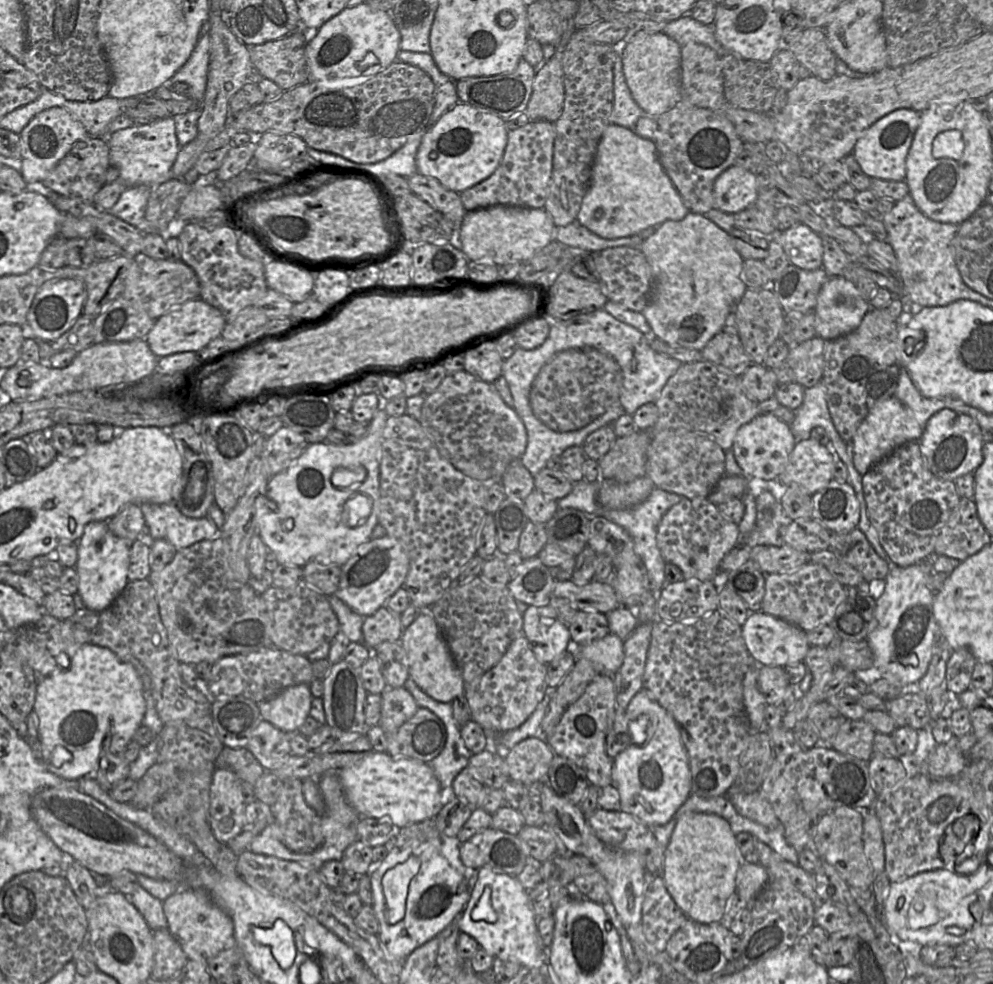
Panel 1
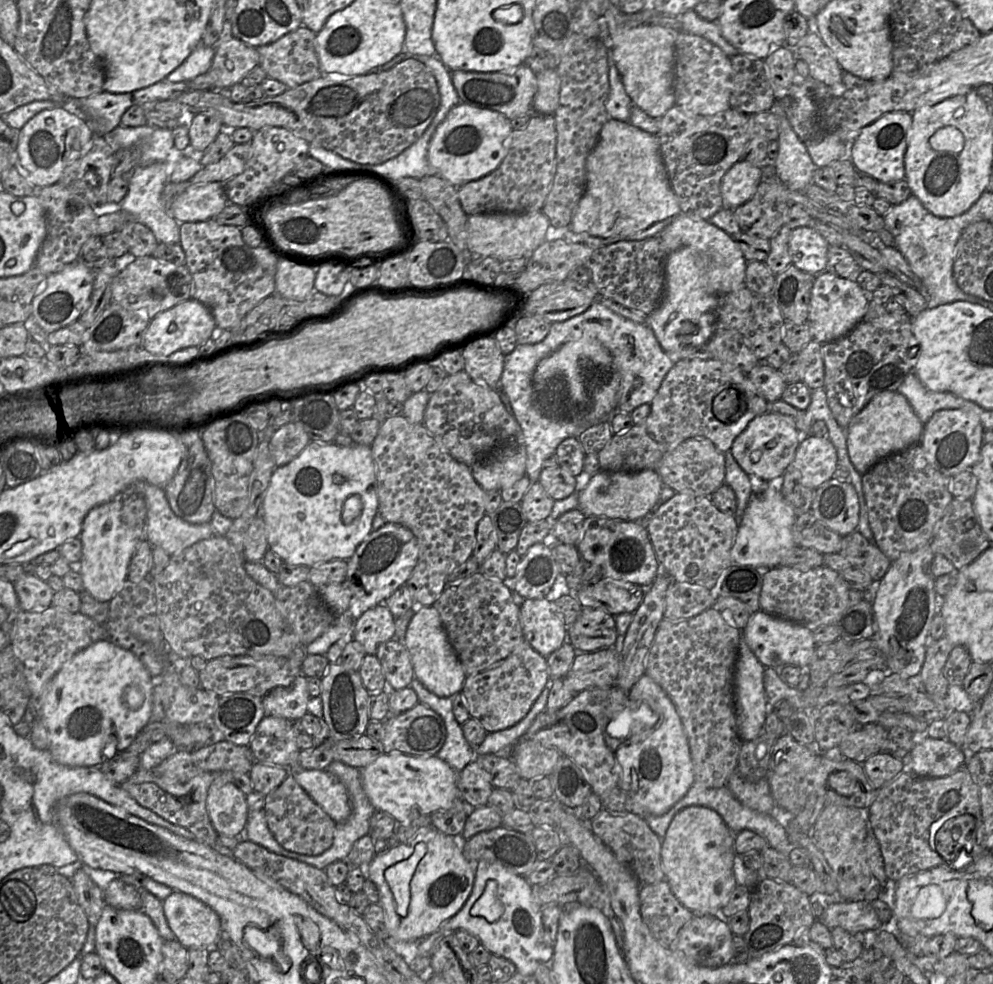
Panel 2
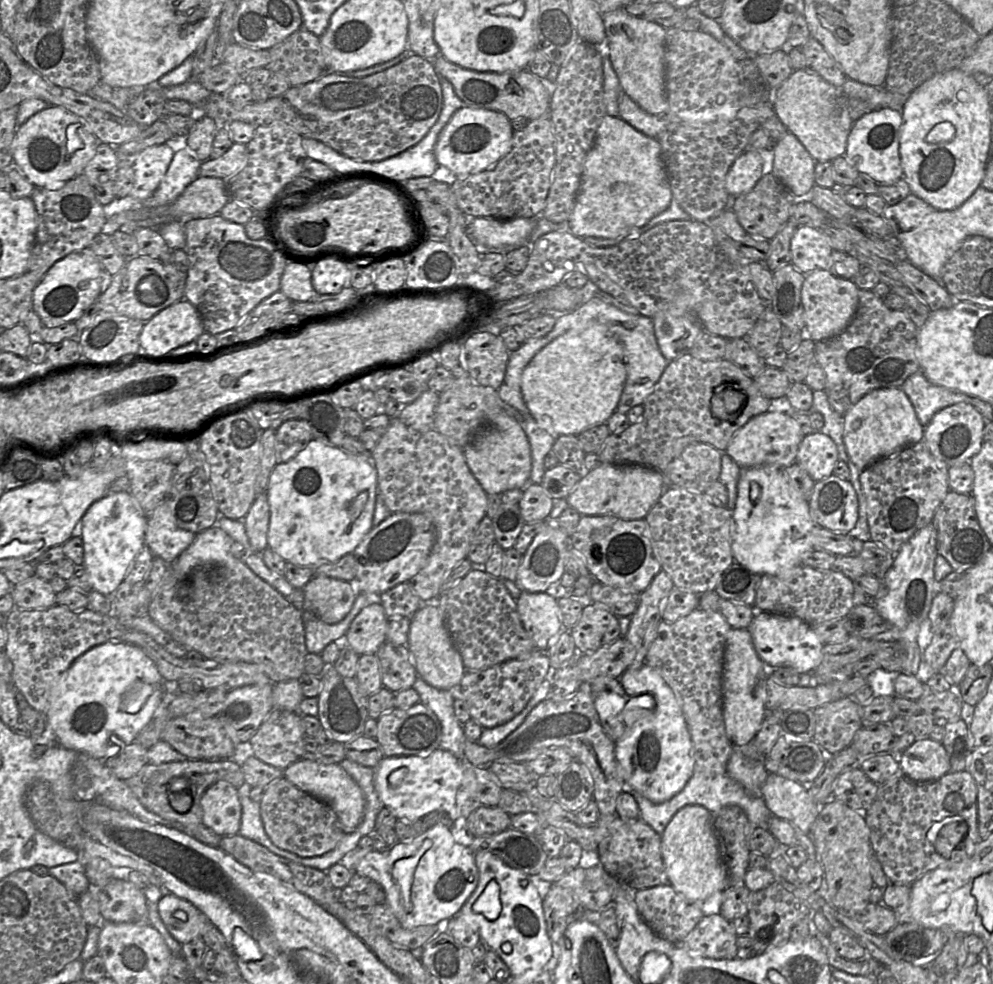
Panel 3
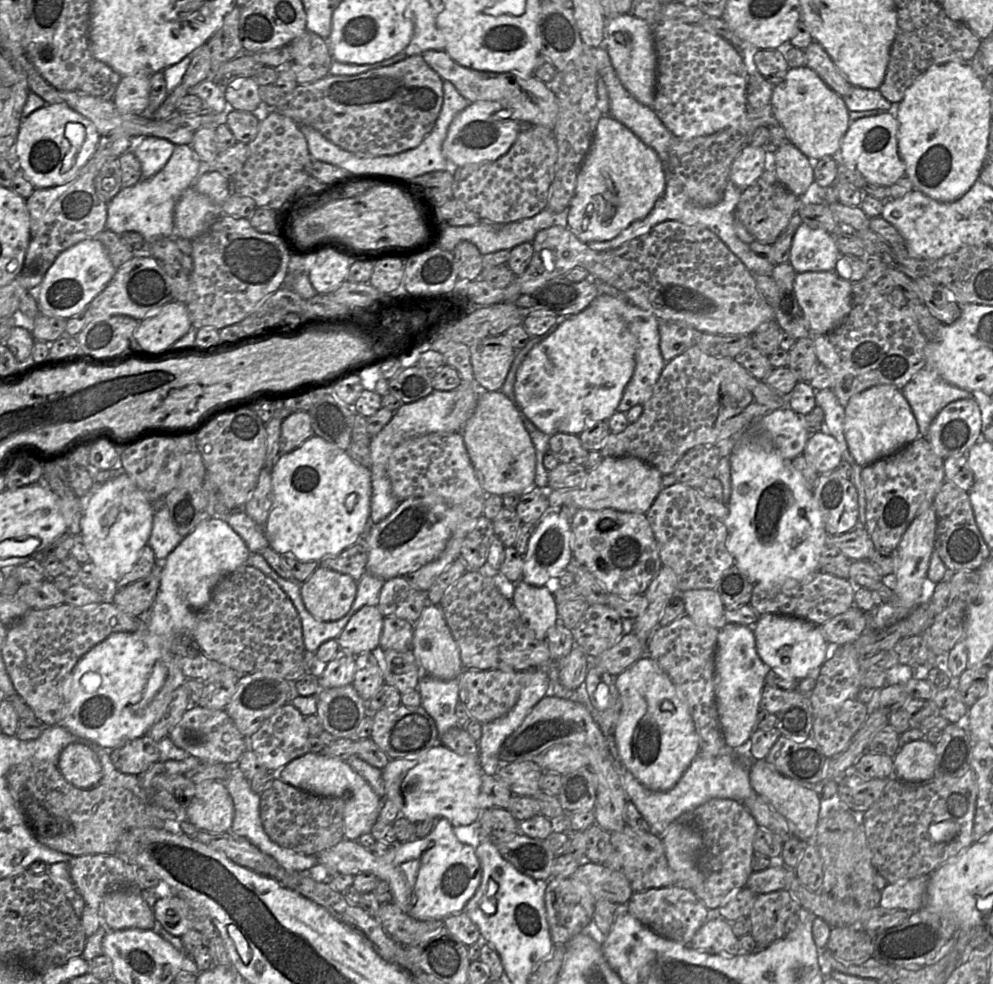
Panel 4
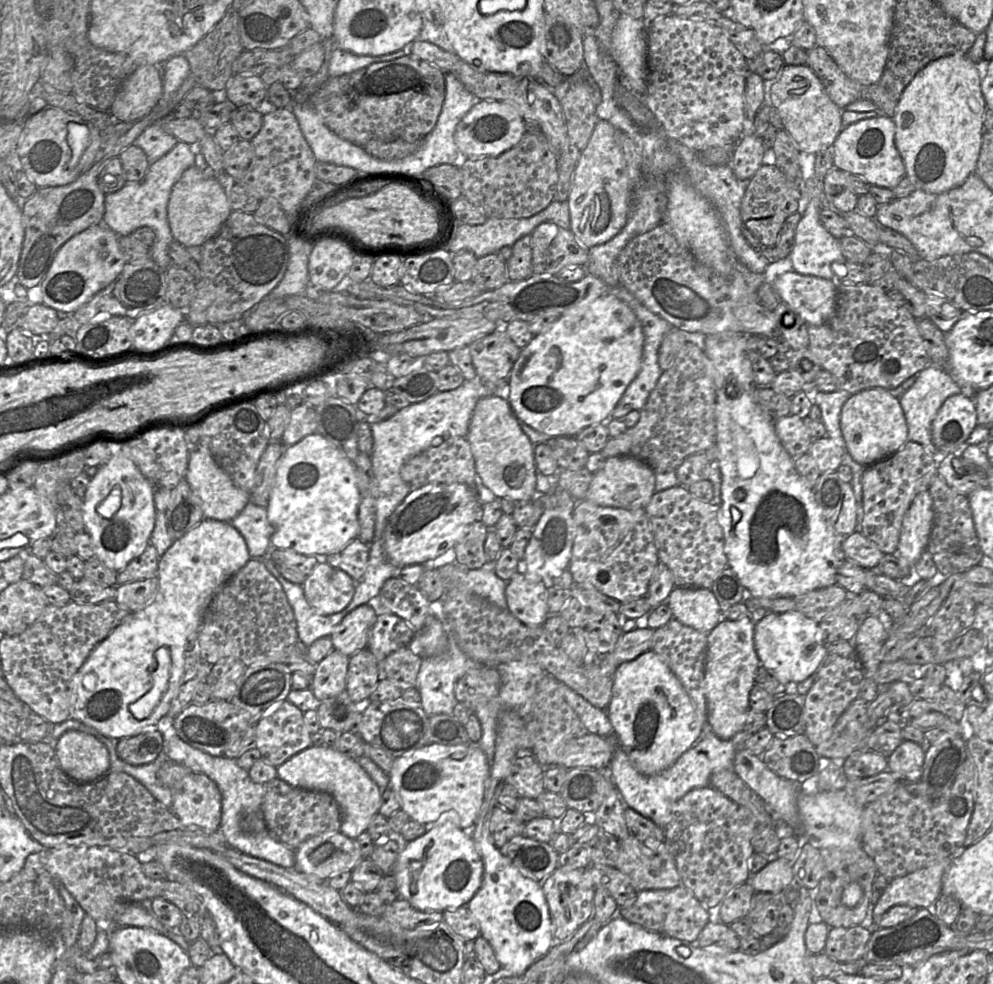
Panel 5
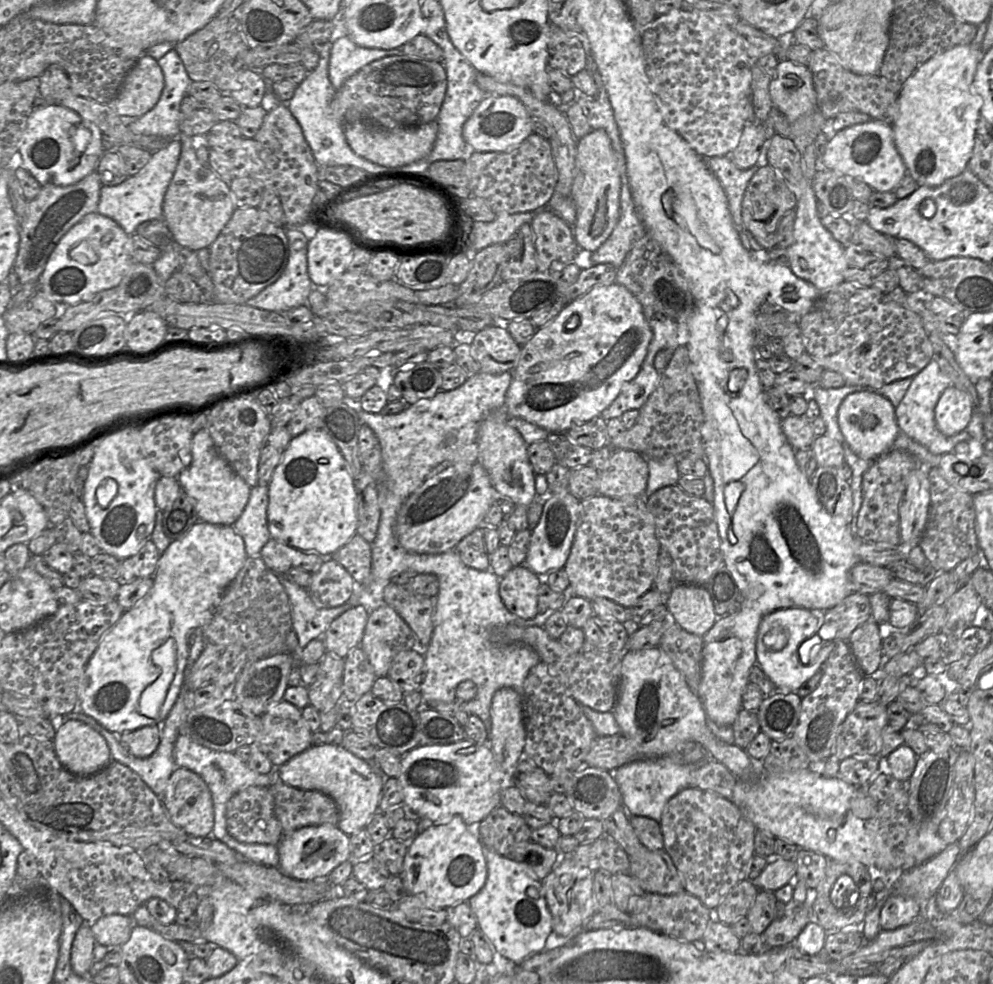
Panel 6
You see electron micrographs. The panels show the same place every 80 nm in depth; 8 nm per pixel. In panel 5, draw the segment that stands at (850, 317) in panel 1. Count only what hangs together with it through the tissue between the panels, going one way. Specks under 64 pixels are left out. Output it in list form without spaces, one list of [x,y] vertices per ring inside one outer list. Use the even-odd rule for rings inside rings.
[[[789,270],[777,275],[772,287],[809,326],[823,325],[836,311],[838,289],[832,280]]]

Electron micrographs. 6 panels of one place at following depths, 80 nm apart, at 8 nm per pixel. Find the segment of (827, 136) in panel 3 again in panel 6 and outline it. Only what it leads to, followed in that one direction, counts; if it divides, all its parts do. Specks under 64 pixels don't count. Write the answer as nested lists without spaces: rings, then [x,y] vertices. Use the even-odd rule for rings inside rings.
[[[780,58],[776,75],[769,86],[773,106],[778,108],[791,124],[791,138],[799,150],[814,143],[826,125],[827,119],[817,108],[813,75],[807,66]]]

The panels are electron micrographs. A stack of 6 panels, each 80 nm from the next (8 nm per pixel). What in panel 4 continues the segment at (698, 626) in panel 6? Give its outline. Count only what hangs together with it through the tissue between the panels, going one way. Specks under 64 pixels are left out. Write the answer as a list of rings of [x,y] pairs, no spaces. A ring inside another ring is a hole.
[[[693,589],[681,593],[685,615],[696,624],[720,629],[725,608],[715,589]]]

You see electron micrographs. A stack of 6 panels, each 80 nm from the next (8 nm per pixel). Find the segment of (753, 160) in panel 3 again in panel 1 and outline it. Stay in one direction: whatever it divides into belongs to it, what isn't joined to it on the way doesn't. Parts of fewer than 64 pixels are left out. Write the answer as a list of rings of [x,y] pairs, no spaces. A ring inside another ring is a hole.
[[[738,165],[720,174],[714,182],[714,209],[735,214],[750,206],[758,197],[756,176]]]

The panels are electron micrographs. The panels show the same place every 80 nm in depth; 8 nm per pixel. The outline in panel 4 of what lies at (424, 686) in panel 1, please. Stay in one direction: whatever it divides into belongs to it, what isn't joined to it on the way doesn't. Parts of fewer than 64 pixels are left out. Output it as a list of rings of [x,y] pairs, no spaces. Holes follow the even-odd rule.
[[[429,604],[423,609],[421,616],[414,624],[412,652],[423,674],[433,678],[456,679],[464,671],[459,647],[451,634],[440,606]]]

